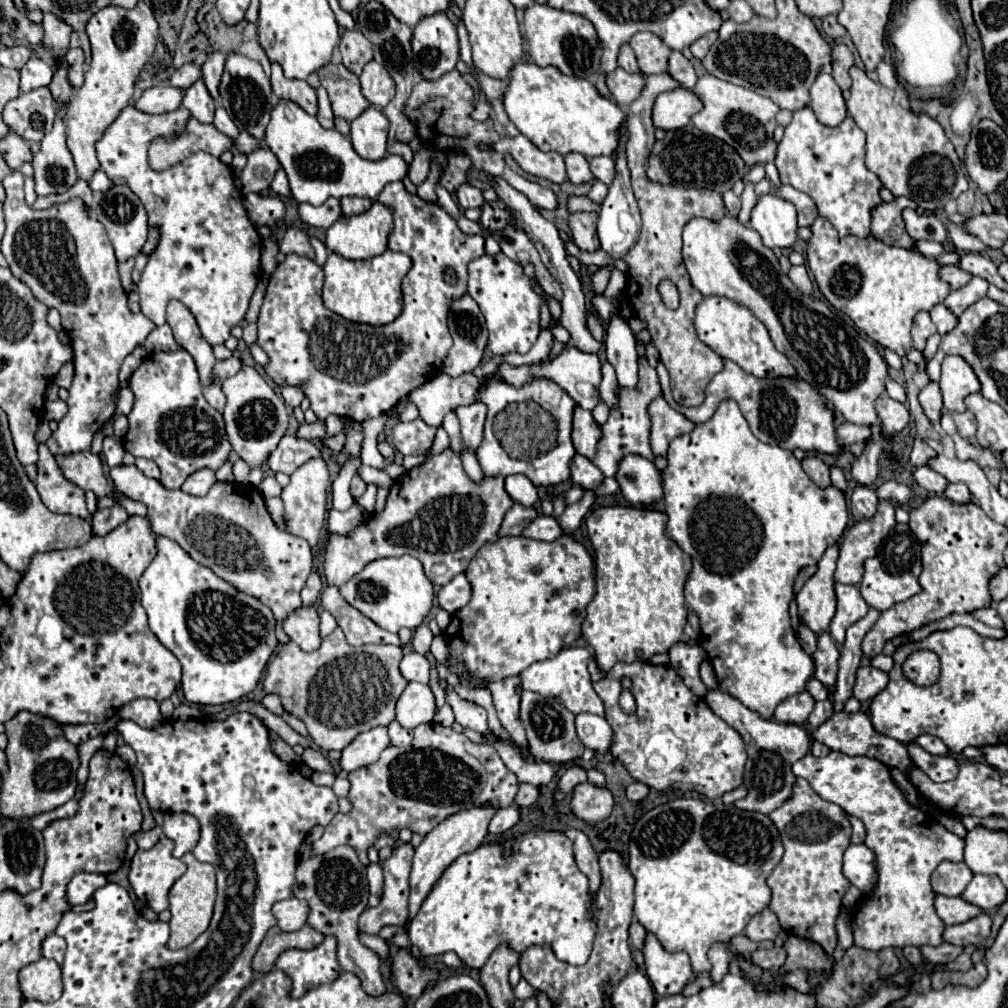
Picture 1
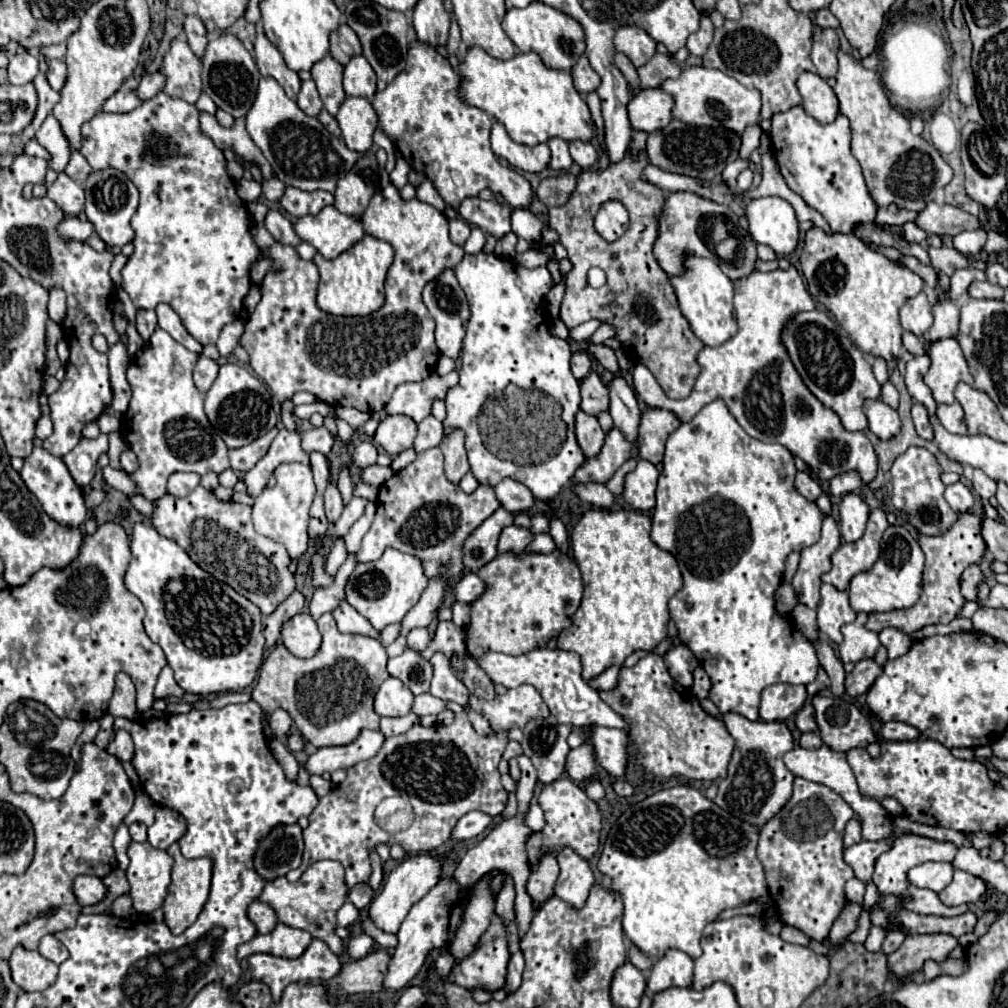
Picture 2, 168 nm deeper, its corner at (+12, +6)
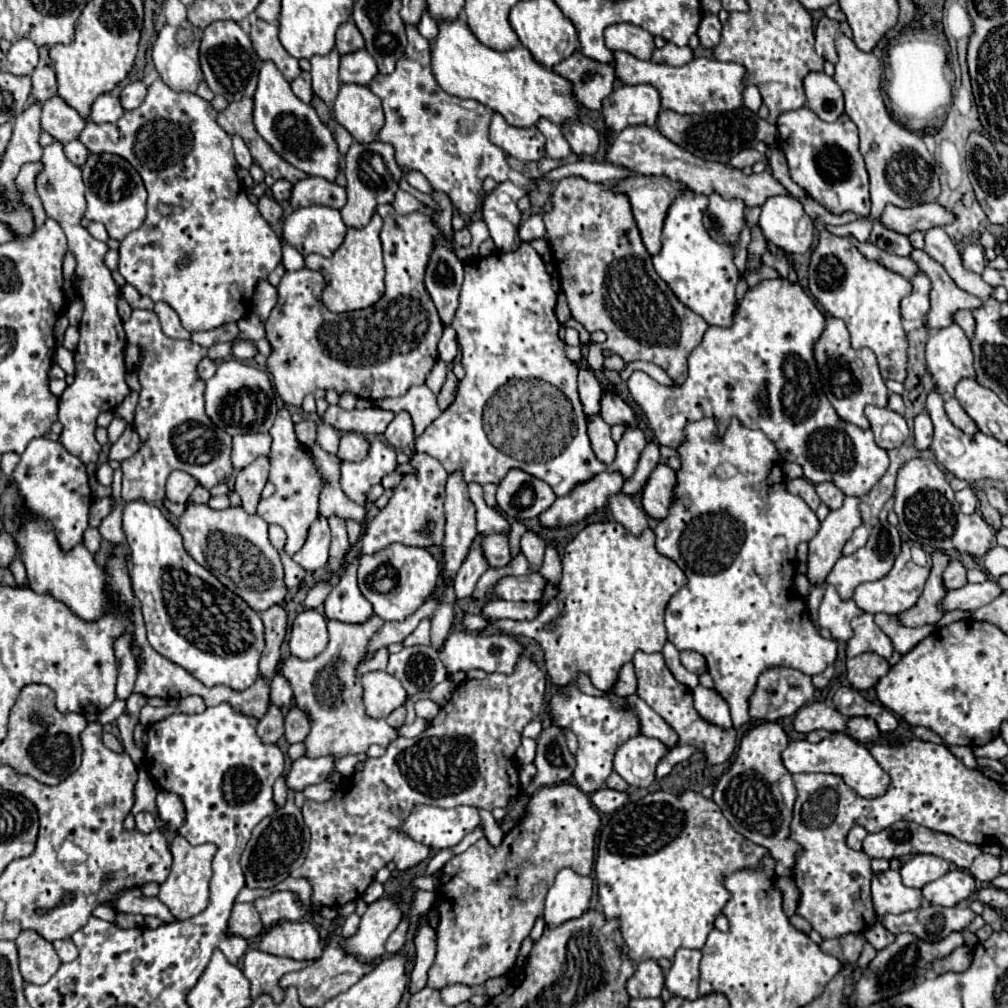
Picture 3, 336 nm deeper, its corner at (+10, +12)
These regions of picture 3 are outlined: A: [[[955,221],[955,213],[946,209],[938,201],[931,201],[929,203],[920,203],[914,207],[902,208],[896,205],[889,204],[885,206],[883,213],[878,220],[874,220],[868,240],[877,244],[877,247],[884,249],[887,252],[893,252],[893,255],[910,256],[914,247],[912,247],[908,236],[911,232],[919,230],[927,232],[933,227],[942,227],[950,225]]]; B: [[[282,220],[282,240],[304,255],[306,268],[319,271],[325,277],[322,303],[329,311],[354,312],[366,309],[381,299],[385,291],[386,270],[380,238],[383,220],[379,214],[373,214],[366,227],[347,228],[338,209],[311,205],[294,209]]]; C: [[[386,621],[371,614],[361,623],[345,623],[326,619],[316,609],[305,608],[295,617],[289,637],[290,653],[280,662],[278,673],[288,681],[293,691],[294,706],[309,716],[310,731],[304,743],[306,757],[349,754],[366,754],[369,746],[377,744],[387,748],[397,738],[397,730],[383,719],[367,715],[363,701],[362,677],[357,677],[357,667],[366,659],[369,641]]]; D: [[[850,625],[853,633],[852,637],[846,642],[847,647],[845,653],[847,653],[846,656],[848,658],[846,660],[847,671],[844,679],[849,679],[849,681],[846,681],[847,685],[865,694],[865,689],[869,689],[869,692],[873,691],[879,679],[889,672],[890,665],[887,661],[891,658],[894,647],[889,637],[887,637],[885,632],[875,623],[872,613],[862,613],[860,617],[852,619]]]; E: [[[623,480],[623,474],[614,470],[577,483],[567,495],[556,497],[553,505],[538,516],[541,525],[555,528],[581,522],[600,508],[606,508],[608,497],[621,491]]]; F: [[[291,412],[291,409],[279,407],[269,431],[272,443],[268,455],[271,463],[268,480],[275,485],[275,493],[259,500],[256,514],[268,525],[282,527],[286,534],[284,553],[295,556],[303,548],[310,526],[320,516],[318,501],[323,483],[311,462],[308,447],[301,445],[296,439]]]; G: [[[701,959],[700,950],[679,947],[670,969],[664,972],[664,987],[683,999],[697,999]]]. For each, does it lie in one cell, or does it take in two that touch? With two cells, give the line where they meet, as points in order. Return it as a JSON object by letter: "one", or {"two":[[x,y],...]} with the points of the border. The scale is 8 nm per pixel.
{"A":{"two":[[877,220],[892,228],[907,236]]},"B":{"two":[[347,228],[341,244],[330,256],[317,253],[309,253],[304,256]]},"C":{"two":[[327,620],[325,623],[327,644],[319,654],[307,659],[291,654]]},"D":{"two":[[848,658],[868,652],[879,654],[887,659]]},"E":"one","F":"one","G":"one"}

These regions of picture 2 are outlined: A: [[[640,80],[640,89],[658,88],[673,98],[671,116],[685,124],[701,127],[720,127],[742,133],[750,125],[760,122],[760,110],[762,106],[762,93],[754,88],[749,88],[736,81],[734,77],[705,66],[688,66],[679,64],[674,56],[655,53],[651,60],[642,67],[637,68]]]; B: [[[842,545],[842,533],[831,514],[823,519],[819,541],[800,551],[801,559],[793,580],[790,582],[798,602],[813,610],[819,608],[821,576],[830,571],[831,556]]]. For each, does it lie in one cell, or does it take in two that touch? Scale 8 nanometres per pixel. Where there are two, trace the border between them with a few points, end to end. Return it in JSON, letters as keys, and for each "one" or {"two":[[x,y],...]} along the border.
{"A":{"two":[[685,67],[681,70],[679,76],[664,78],[656,86]]},"B":"one"}

